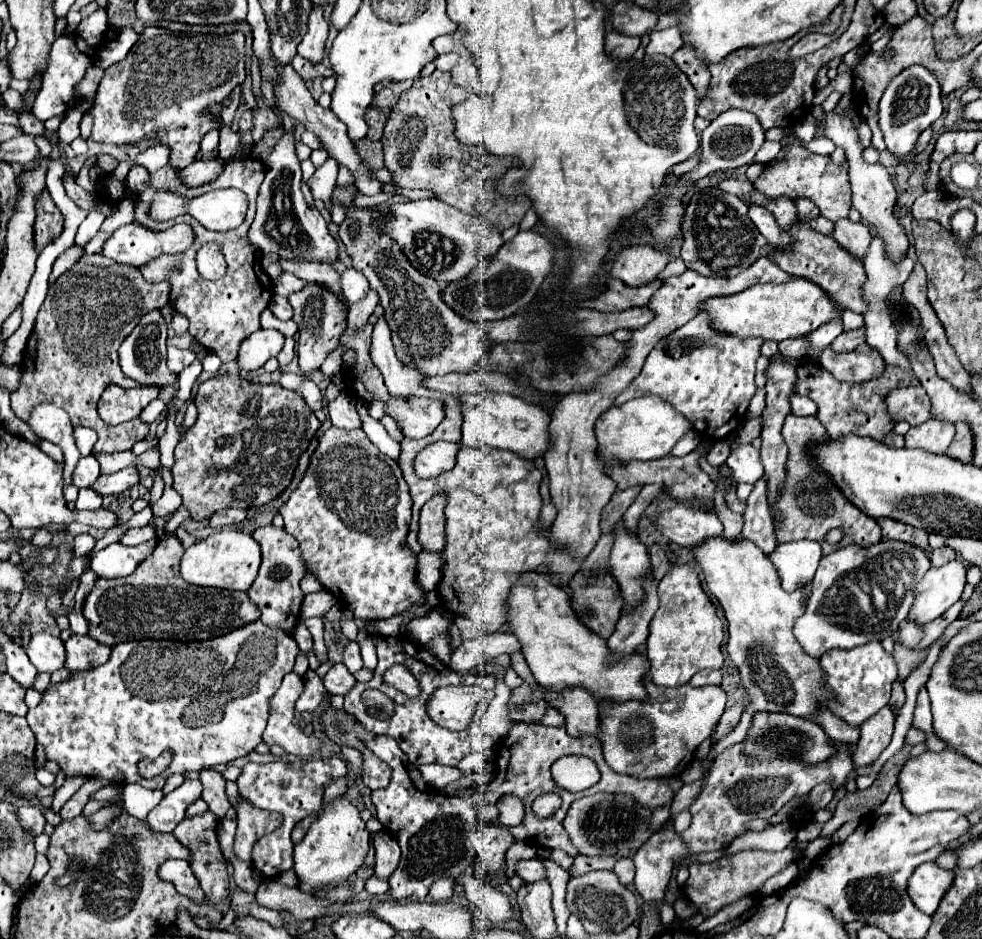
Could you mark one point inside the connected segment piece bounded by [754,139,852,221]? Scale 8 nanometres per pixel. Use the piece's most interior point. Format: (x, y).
(796, 172)

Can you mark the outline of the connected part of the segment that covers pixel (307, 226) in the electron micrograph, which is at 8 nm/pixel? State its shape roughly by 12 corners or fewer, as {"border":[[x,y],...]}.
{"border":[[294,137],[264,161],[248,241],[292,261],[340,259],[300,191]]}

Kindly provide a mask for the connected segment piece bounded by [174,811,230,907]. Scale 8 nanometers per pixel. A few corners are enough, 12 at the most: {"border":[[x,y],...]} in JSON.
{"border":[[184,819],[176,839],[190,847],[192,869],[206,899],[224,907],[230,897],[218,819]]}

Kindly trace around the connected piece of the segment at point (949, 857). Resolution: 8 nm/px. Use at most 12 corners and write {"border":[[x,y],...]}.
{"border":[[964,845],[944,851],[944,855],[936,859],[940,867],[954,869],[958,851]]}

